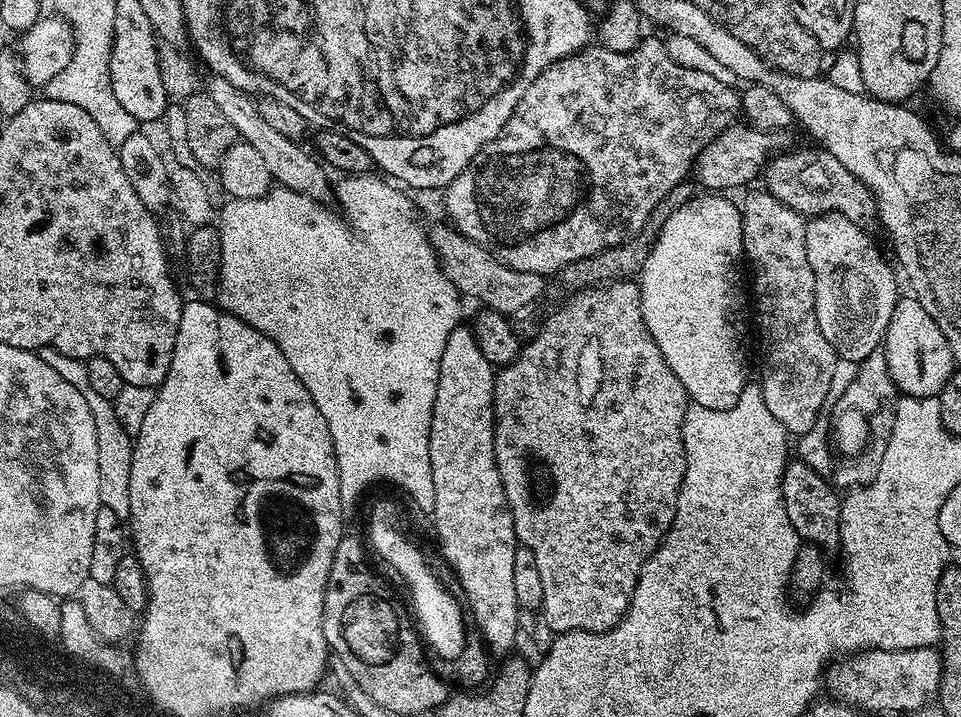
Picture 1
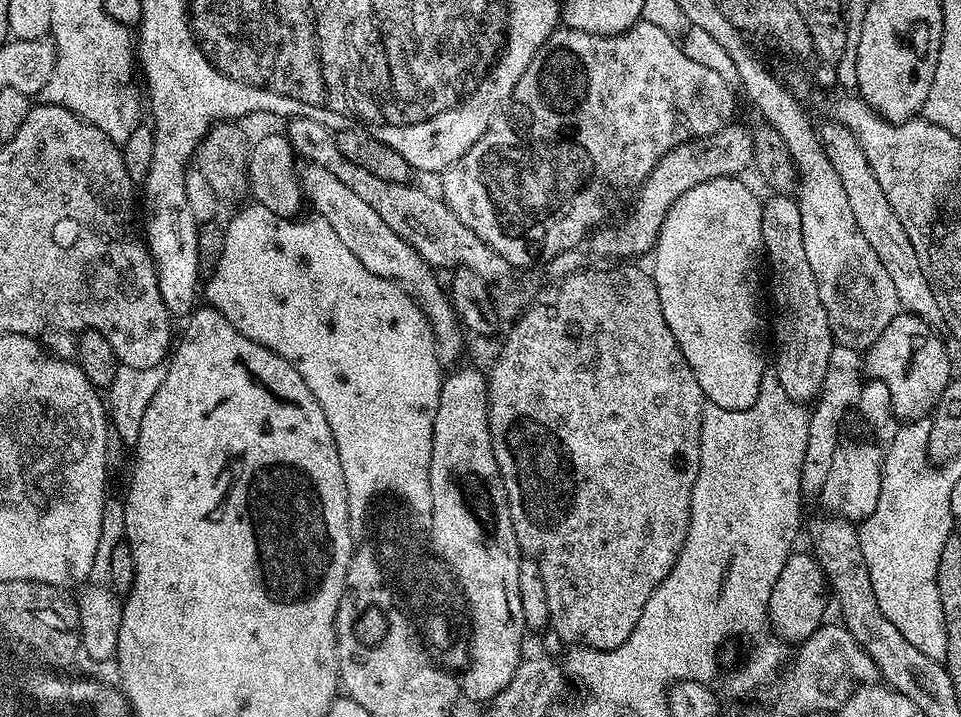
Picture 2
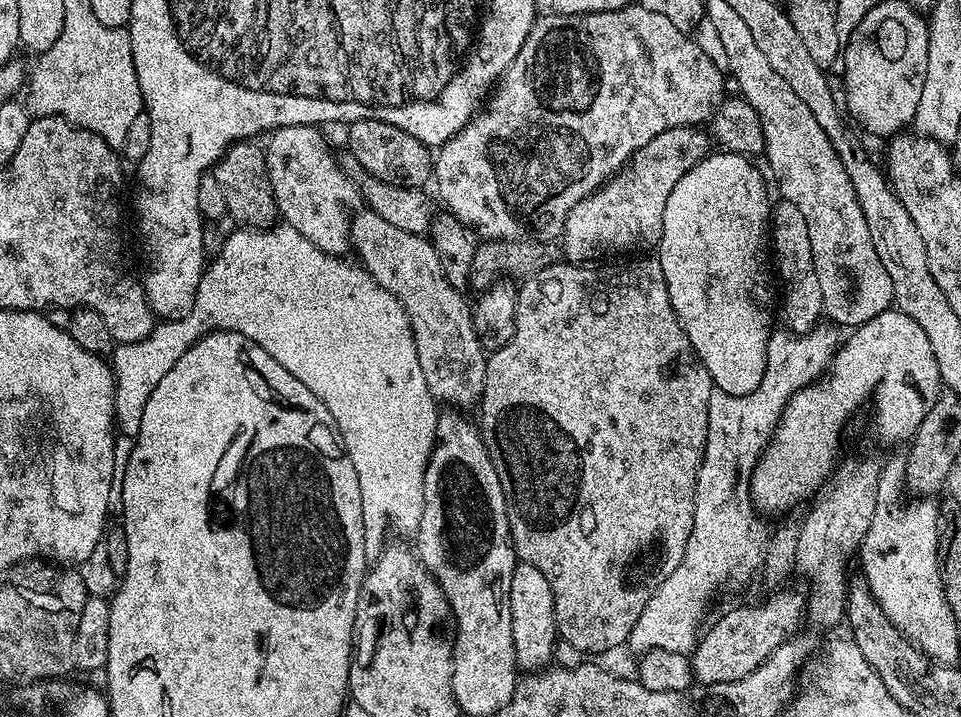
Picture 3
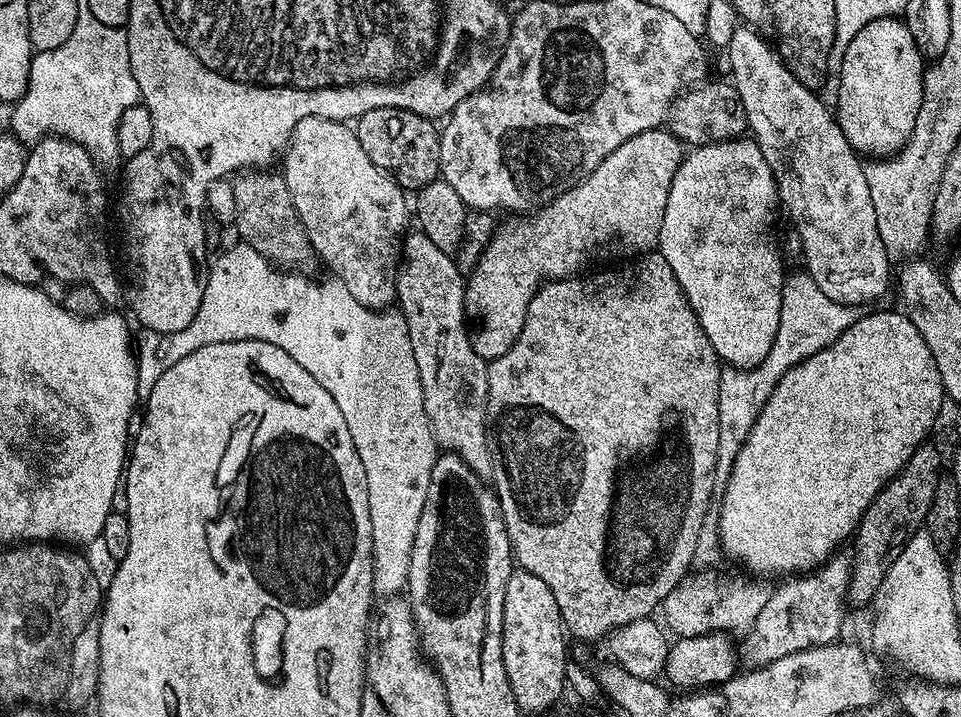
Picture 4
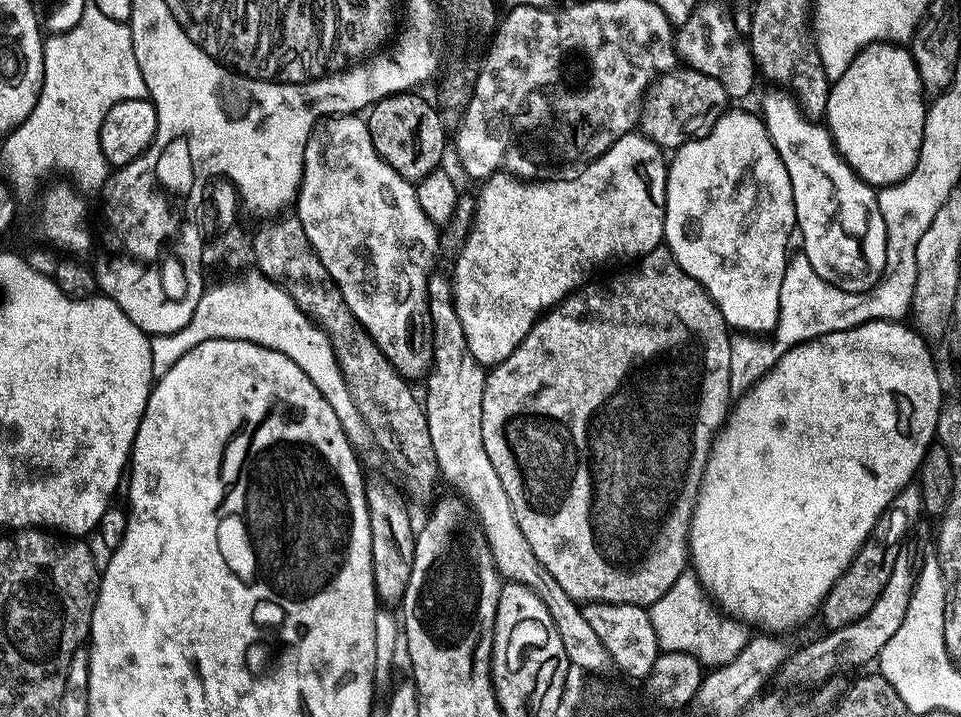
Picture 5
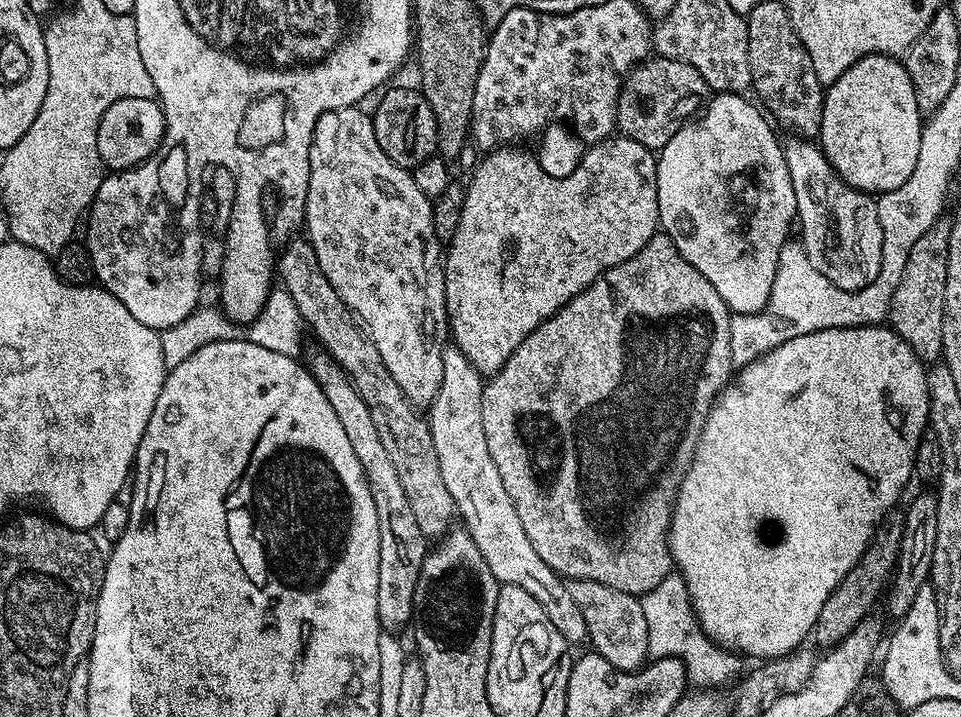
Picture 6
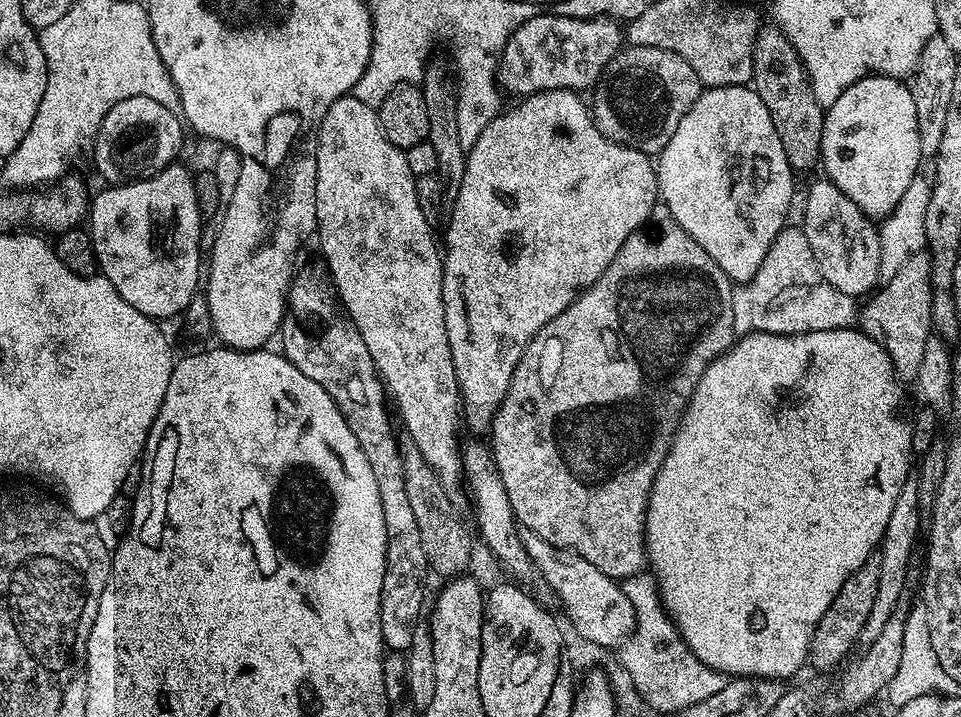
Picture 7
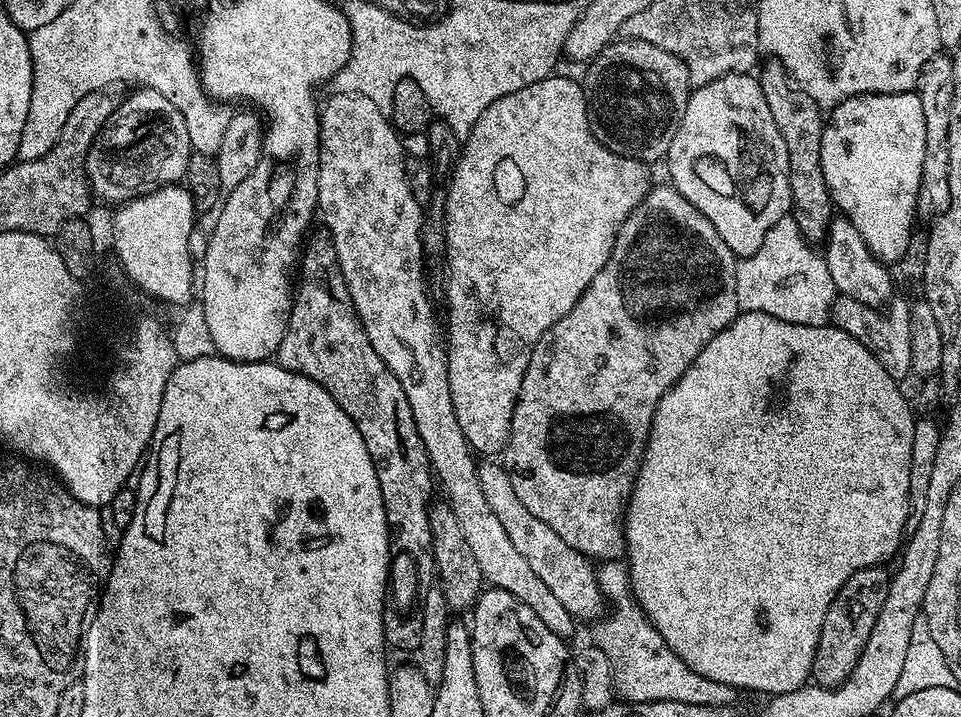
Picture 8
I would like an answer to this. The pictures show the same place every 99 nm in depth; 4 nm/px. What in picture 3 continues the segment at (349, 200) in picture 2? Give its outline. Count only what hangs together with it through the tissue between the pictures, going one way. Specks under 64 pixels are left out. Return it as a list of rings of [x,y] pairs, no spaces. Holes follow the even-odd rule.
[[[363,210],[352,216],[351,247],[360,255],[359,263],[381,288],[390,290],[400,300],[406,310],[408,321],[414,334],[414,346],[418,350],[418,366],[422,366],[422,374],[426,377],[426,386],[430,394],[441,405],[451,406],[456,410],[468,410],[468,407],[479,405],[480,396],[484,393],[486,378],[486,349],[481,344],[476,327],[472,321],[473,305],[468,304],[465,293],[456,288],[446,278],[442,270],[442,262],[438,262],[438,254],[434,250],[431,239],[427,235],[410,234],[406,230],[398,230],[398,226],[386,222],[376,212]]]

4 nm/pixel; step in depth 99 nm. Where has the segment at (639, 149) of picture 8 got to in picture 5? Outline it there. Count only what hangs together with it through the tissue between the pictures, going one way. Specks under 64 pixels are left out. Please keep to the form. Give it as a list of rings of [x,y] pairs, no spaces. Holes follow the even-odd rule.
[[[684,66],[679,70],[665,73],[648,89],[642,101],[638,128],[643,135],[649,136],[661,148],[675,150],[681,148],[686,142],[697,140],[706,134],[710,134],[714,122],[718,122],[718,118],[722,118],[725,112],[729,111],[729,108],[730,101],[726,90],[722,90],[722,82],[714,82],[714,78]]]

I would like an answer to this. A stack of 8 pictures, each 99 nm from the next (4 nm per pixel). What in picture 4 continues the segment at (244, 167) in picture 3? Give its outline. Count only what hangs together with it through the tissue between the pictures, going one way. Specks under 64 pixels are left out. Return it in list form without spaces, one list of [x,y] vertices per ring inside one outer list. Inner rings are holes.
[[[244,170],[232,180],[234,186],[234,231],[239,239],[249,244],[262,258],[266,258],[277,268],[290,272],[308,270],[317,254],[312,249],[310,238],[294,210],[290,190],[283,175],[273,170]]]

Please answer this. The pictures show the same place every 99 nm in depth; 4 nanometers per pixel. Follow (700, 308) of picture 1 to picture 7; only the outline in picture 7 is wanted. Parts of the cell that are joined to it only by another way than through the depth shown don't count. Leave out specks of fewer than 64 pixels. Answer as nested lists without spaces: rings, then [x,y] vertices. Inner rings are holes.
[[[748,84],[704,88],[700,97],[694,102],[694,106],[686,110],[682,122],[678,122],[678,130],[674,130],[674,138],[666,142],[666,146],[658,154],[655,165],[658,196],[663,207],[664,204],[668,207],[667,215],[678,226],[682,226],[682,230],[686,230],[690,238],[694,238],[694,242],[698,242],[698,246],[702,246],[702,250],[706,250],[706,254],[714,258],[714,262],[718,262],[718,266],[728,275],[729,280],[737,285],[747,284],[750,278],[754,278],[754,274],[758,274],[758,268],[762,266],[762,258],[766,258],[766,250],[770,250],[774,238],[778,238],[780,231],[789,223],[788,211],[792,208],[792,179],[794,179],[792,167],[786,158],[786,150],[782,150],[782,141],[778,139],[778,130],[774,130],[774,122],[770,122],[770,110],[766,110],[766,102],[758,98],[756,89]]]

